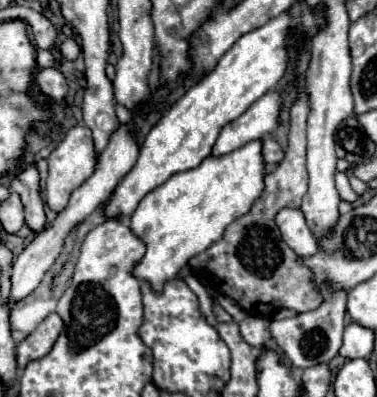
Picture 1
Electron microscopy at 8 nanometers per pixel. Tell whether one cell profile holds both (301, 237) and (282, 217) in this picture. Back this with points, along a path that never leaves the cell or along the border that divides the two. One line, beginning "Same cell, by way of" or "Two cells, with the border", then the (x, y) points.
Same cell, by way of (298, 238), (291, 219)

